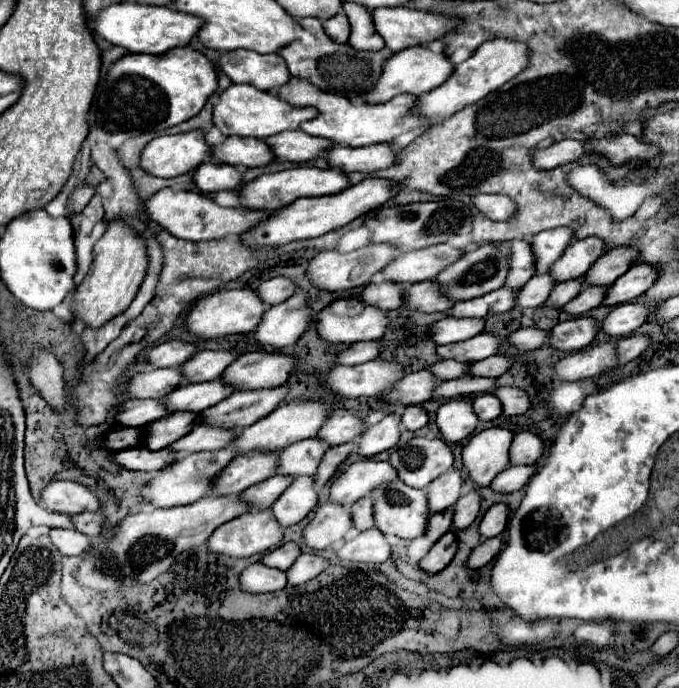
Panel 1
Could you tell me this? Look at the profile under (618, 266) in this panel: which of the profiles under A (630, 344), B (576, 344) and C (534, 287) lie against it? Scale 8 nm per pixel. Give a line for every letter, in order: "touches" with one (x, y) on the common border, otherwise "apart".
A: apart
B: apart
C: apart

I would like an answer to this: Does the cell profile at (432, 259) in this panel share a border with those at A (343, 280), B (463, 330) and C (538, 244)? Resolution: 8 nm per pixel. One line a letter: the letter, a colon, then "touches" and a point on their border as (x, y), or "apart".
A: touches (386, 264)
B: apart
C: apart

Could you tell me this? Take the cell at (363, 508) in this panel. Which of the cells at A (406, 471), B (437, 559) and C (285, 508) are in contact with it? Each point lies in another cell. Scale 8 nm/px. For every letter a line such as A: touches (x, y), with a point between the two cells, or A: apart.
A: apart
B: apart
C: apart

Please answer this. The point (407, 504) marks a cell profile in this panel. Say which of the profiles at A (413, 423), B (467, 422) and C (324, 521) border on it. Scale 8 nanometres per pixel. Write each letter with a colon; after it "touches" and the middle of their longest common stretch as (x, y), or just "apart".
A: apart
B: apart
C: apart

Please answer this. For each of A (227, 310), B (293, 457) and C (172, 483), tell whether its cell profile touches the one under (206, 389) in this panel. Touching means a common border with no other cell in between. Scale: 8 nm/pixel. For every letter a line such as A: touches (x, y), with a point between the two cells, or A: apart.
A: apart
B: apart
C: apart

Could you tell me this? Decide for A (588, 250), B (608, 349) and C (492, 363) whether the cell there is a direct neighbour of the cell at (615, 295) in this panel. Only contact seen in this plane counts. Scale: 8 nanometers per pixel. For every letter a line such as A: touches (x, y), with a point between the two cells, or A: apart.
A: apart
B: apart
C: apart

